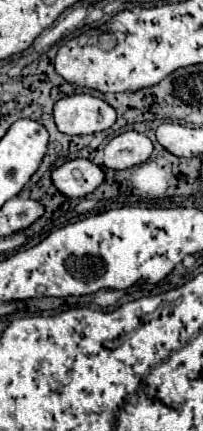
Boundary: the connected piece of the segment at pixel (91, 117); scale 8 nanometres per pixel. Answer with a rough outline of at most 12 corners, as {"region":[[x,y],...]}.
{"region":[[93,95],[63,97],[53,119],[65,135],[109,129],[115,109]]}

